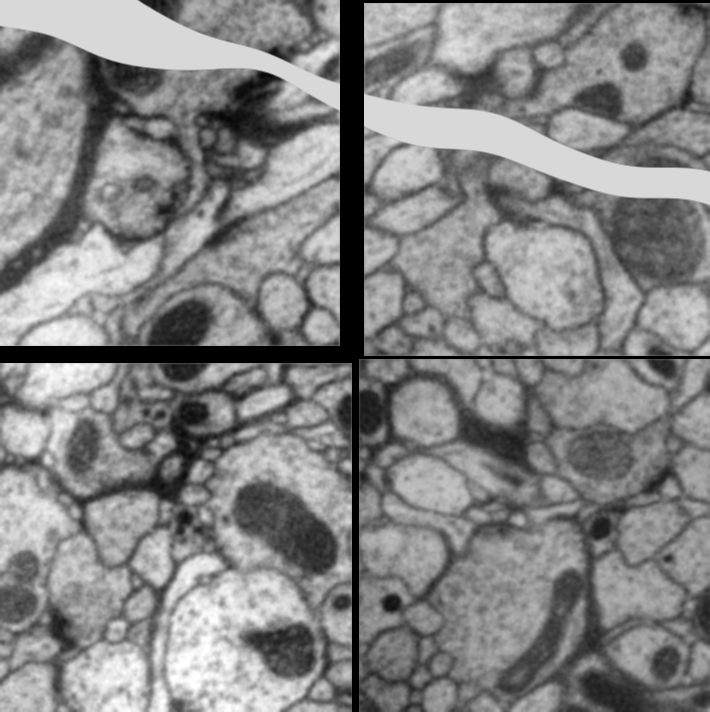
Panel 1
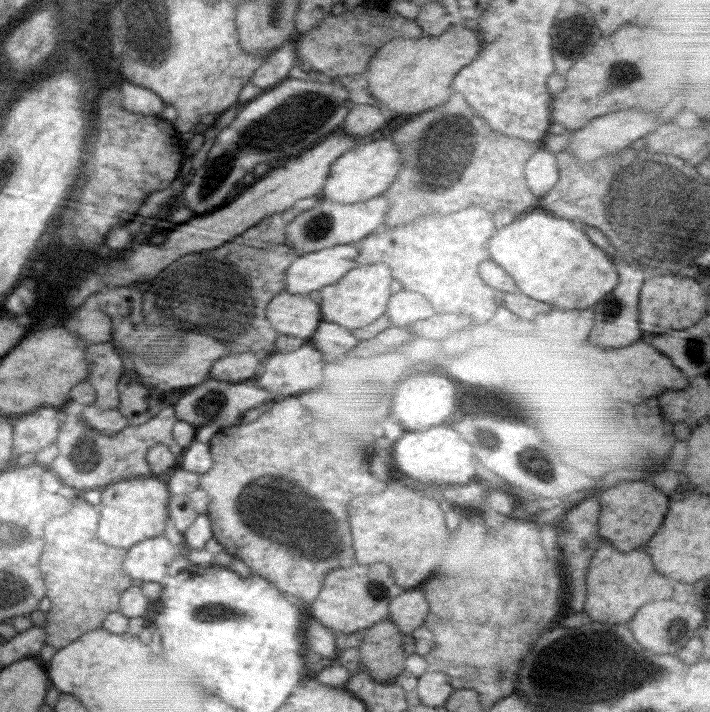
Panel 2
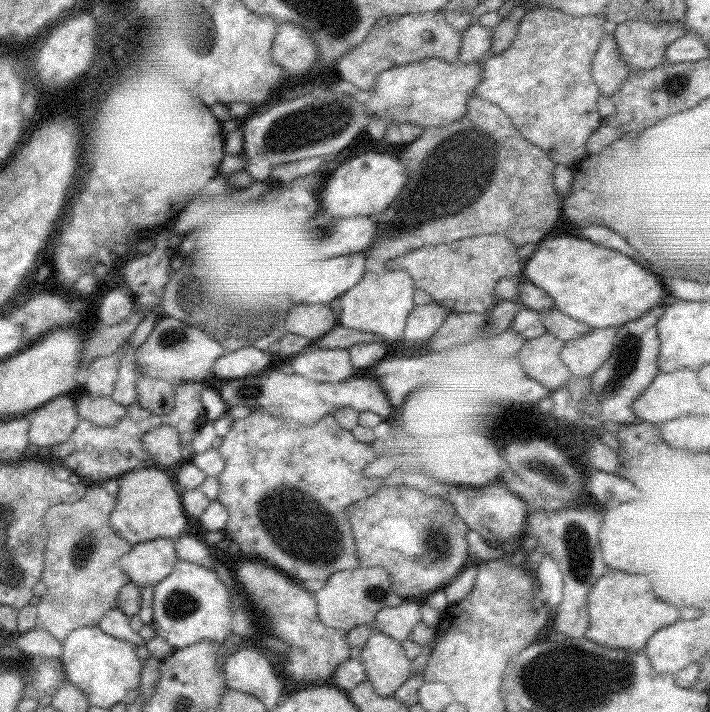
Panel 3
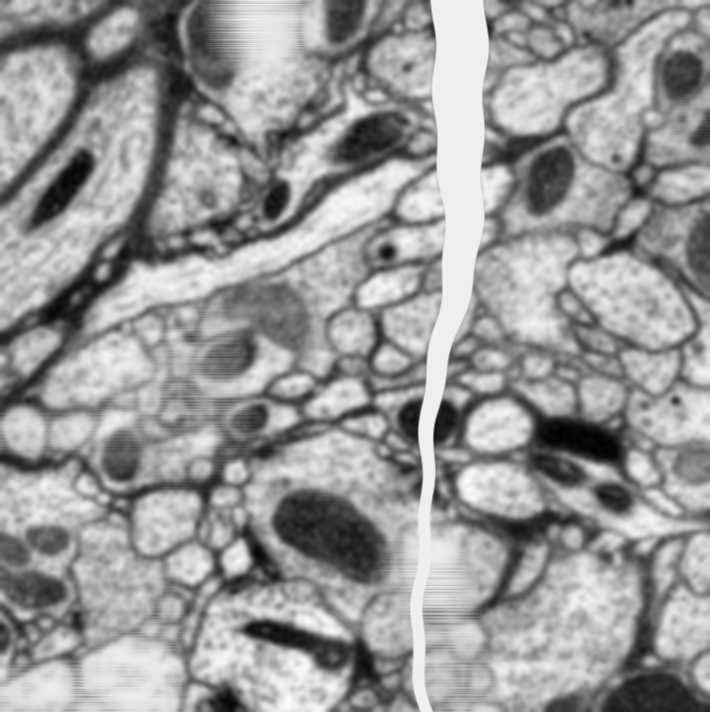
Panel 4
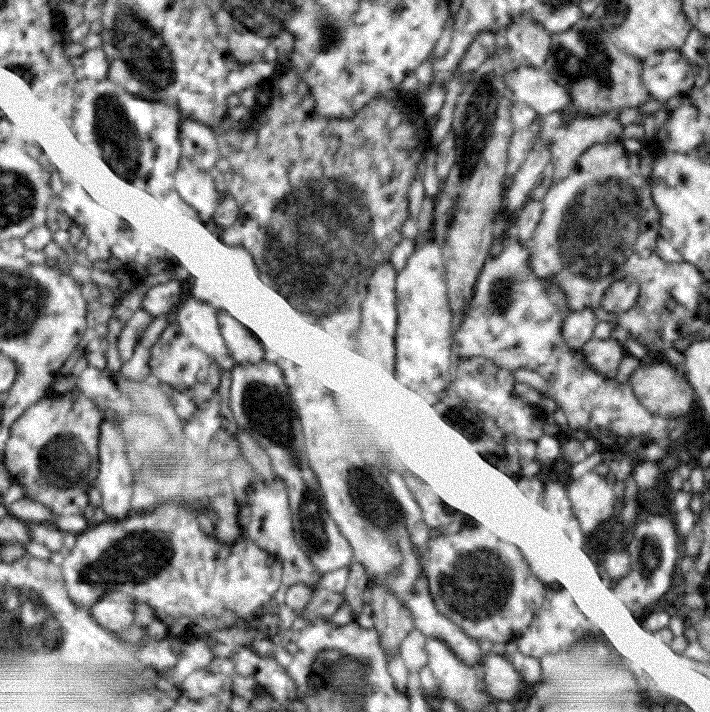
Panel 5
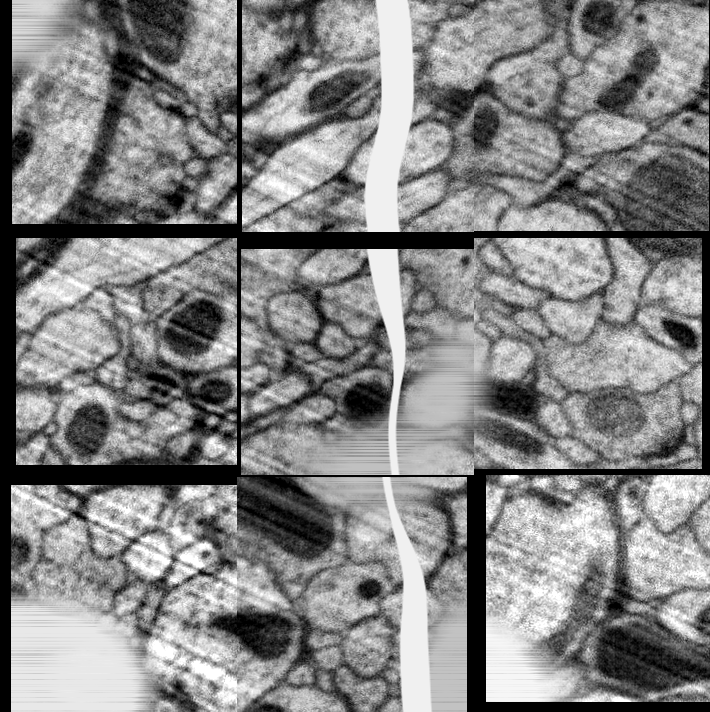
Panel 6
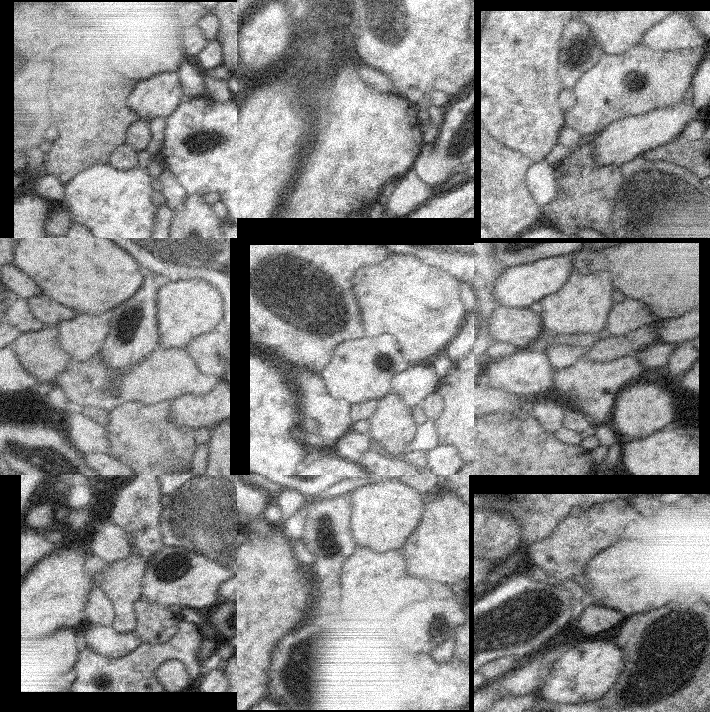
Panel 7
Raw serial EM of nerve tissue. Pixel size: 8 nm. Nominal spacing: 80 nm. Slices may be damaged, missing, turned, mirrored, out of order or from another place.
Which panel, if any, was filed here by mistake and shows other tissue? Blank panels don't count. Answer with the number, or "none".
5

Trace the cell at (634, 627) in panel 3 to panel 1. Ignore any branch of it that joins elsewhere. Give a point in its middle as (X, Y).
(622, 593)

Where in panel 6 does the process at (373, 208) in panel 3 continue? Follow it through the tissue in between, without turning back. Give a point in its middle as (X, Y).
(428, 146)

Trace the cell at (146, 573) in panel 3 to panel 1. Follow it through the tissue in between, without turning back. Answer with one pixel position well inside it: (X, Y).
(153, 560)

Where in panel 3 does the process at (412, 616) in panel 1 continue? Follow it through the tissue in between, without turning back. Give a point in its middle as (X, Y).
(398, 621)

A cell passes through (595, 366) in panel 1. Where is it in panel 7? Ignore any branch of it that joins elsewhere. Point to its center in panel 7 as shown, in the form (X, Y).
(167, 374)

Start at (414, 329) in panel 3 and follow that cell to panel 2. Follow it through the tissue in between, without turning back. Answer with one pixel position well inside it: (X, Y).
(406, 307)

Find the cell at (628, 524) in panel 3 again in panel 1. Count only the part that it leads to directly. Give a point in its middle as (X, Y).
(646, 530)

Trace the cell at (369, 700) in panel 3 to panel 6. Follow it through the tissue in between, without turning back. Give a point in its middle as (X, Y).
(368, 695)

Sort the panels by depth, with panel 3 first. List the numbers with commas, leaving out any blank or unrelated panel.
3, 7, 2, 4, 6, 1

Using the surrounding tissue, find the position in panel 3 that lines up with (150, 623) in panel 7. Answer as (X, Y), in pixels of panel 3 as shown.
(152, 393)

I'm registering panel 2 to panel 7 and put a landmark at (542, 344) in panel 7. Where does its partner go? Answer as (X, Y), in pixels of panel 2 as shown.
(316, 339)

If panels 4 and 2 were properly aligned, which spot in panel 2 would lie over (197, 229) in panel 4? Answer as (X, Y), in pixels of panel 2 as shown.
(132, 216)

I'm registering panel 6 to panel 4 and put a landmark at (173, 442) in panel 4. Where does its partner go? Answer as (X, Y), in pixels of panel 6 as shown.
(141, 421)

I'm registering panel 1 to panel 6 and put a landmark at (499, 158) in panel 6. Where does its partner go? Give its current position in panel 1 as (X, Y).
(486, 185)

